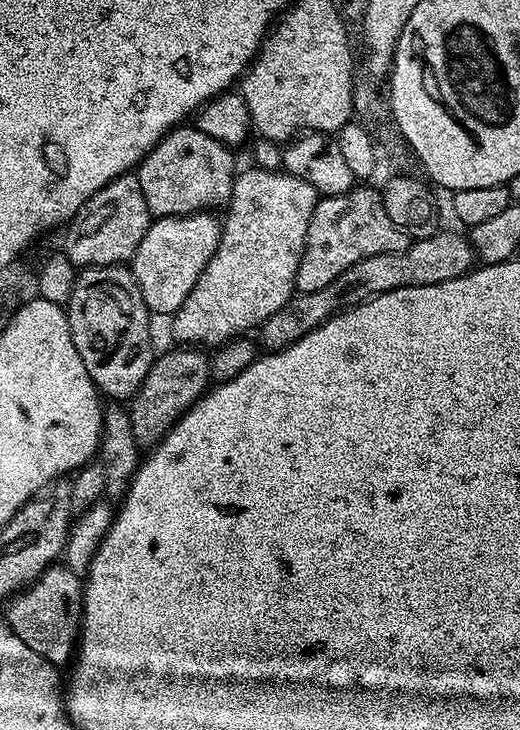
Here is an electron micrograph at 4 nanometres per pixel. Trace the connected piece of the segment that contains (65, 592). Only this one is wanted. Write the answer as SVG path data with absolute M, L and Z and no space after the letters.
M57 562L22 592L7 601L8 609L2 612L8 628L34 650L43 660L57 666L67 665L73 659L82 631L84 590L81 573L70 570L67 564Z

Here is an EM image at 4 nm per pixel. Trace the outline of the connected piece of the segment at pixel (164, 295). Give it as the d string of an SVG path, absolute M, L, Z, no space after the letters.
M205 210L188 216L162 216L148 225L130 267L149 313L161 312L165 318L171 317L186 302L186 294L194 290L194 282L198 282L202 270L206 270L206 262L214 258L220 245L222 224L212 214Z

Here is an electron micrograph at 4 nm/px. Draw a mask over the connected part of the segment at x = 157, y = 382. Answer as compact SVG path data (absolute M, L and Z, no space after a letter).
M192 346L176 348L161 357L159 355L153 361L151 370L147 372L147 376L143 380L143 386L131 399L128 408L131 432L134 434L137 447L142 450L156 447L209 387L211 381L209 355Z

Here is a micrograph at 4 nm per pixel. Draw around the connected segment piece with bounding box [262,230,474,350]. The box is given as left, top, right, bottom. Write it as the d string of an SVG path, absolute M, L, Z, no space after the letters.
M441 230L430 238L413 239L401 252L387 252L354 262L354 266L350 266L341 276L334 278L330 286L293 295L285 308L264 321L262 331L265 349L289 348L298 342L298 338L310 334L310 330L322 326L322 322L326 322L335 313L352 307L353 304L361 304L399 288L437 284L464 276L474 267L472 256L474 260L474 245L465 233L463 236L460 232Z

